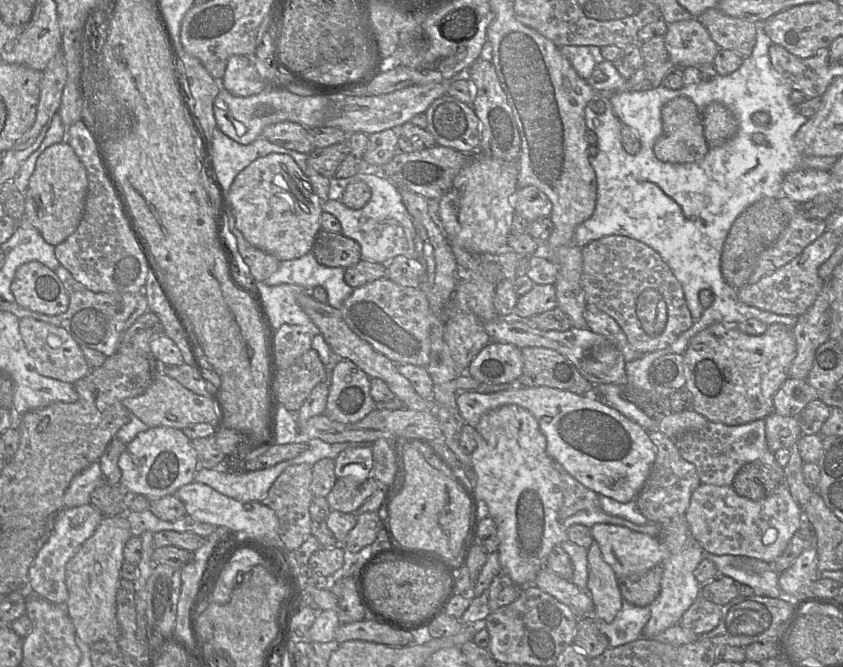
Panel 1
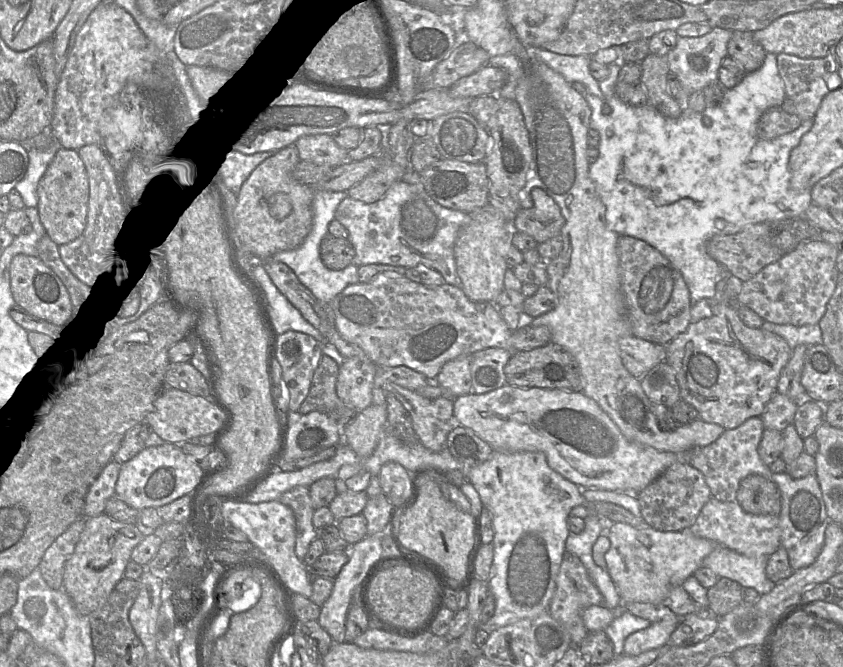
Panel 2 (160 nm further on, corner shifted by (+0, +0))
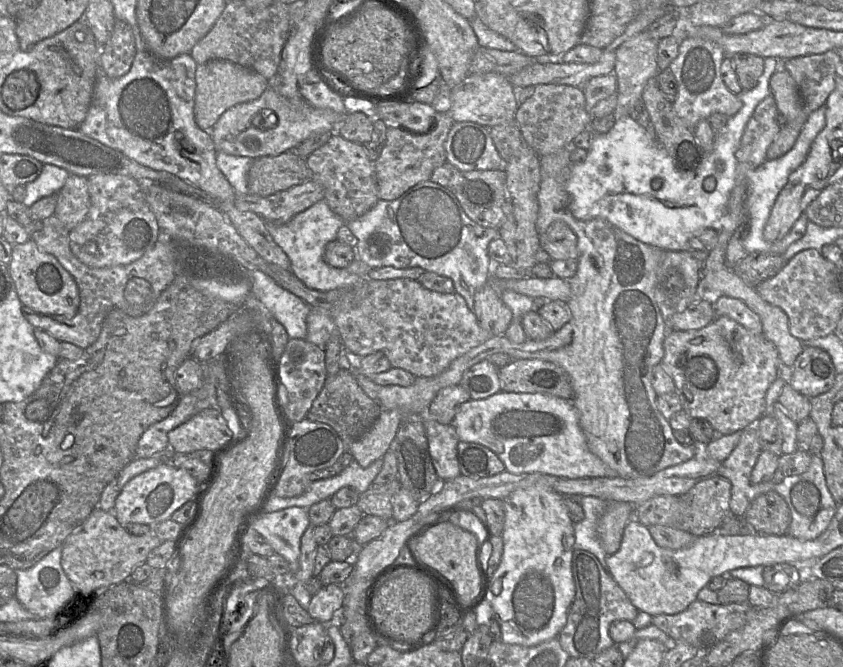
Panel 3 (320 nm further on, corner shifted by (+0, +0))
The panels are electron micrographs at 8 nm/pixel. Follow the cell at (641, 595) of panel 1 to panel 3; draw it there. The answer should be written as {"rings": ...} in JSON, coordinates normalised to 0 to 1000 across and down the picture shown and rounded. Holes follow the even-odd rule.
{"rings":[[[826,898],[807,919],[773,924],[773,934],[797,955],[801,963],[814,963],[828,972],[829,976],[841,976],[862,951],[881,940],[888,930],[888,918],[892,913],[897,912],[888,904],[848,907]]]}

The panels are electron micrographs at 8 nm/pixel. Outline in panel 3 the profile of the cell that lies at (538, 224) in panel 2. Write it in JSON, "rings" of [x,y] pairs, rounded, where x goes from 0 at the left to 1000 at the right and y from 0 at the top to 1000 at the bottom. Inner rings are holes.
{"rings":[[[668,331],[655,334],[639,354],[641,370],[655,390],[683,390],[686,387],[684,357]]]}

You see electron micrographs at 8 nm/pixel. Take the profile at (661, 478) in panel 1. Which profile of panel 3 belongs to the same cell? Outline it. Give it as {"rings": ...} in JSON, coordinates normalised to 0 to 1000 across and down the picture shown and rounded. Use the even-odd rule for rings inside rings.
{"rings":[[[853,712],[827,723],[816,738],[805,742],[807,763],[798,792],[832,804],[851,798],[866,771],[867,724]]]}

